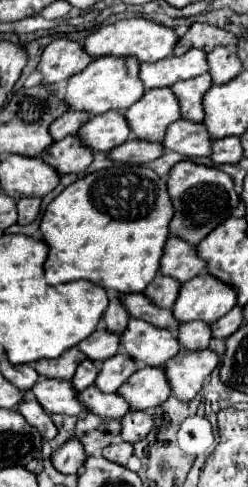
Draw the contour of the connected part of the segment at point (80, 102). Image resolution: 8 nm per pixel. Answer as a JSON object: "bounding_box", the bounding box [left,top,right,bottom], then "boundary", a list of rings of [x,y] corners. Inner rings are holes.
{"bounding_box":[63,57,145,115],"boundary":[[[101,57],[91,61],[83,71],[69,77],[65,87],[63,101],[71,111],[85,111],[89,115],[101,115],[107,111],[119,111],[131,107],[145,93],[143,83],[139,81],[137,61],[123,57]]]}

